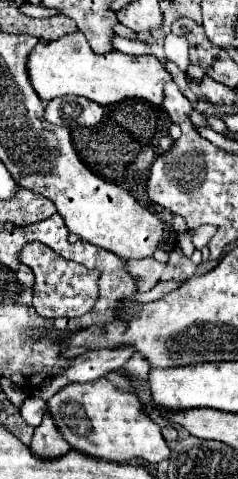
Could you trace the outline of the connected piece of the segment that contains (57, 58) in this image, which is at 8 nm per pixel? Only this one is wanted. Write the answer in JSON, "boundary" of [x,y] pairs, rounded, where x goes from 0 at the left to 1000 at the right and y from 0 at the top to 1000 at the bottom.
{"boundary":[[[336,67],[277,71],[227,88],[160,88],[118,121],[118,154],[176,209],[311,196],[378,205],[429,221],[504,217],[529,205],[580,205],[672,221],[689,213],[689,180],[723,171],[714,150],[655,117],[538,117],[496,104],[412,117]]]}

